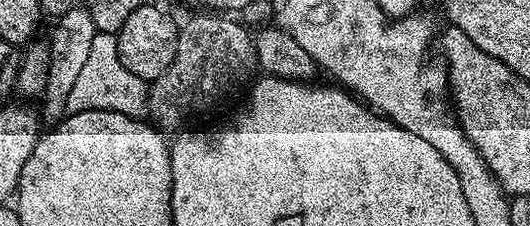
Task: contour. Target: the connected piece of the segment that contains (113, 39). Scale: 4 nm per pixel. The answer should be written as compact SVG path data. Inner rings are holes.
M96 33L89 47L89 61L83 66L73 89L69 91L67 114L86 110L112 110L142 119L147 114L147 92L149 86L144 79L133 76L125 64L121 64L117 50L117 37L113 34Z

